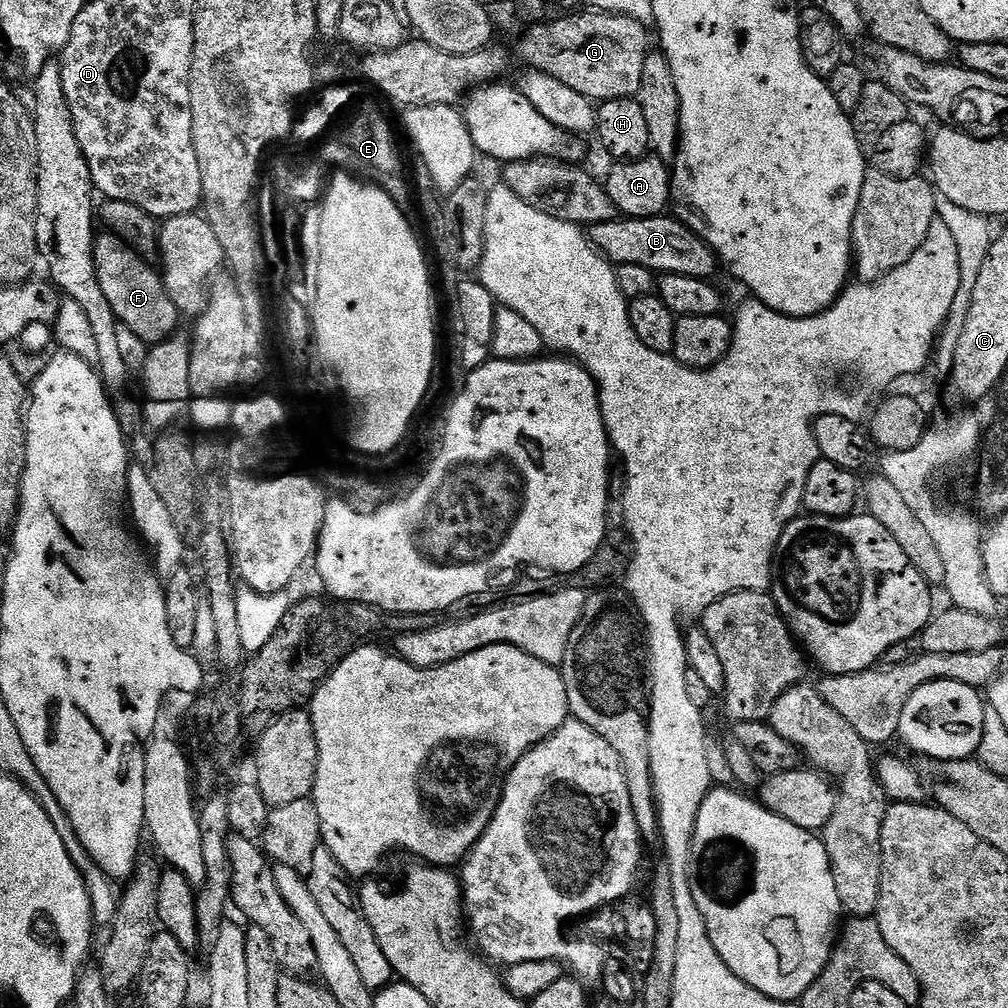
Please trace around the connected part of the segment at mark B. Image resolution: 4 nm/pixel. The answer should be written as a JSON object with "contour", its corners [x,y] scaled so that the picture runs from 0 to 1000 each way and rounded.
{"contour":[[[667,212],[636,218],[612,216],[586,223],[581,233],[587,239],[588,246],[608,263],[641,264],[641,268],[648,272],[668,270],[693,278],[706,278],[712,267],[710,249]]]}

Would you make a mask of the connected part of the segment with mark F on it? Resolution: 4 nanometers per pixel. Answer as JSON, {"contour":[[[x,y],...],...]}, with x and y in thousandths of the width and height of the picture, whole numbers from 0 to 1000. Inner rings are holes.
{"contour":[[[106,233],[95,235],[95,268],[101,292],[105,292],[116,318],[129,323],[129,327],[146,337],[148,342],[168,336],[176,328],[177,311],[173,300],[169,300],[165,292],[160,271],[154,265],[151,267],[149,263],[142,262],[139,259],[142,257],[118,234]]]}

